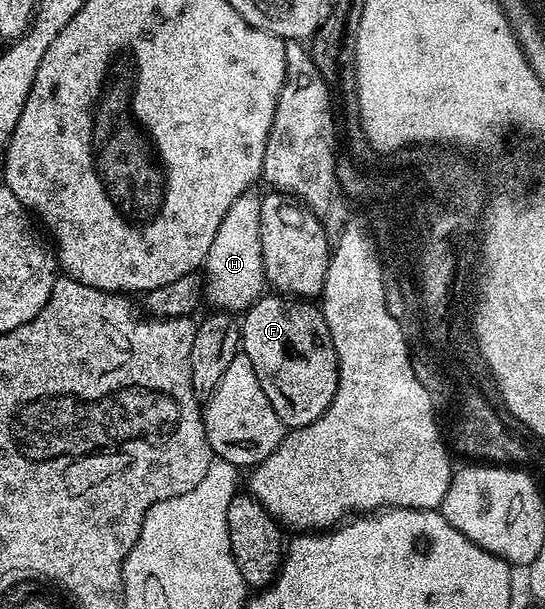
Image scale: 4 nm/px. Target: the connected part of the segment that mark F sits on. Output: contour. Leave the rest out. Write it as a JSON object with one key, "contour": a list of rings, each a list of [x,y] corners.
{"contour":[[[263,294],[245,309],[239,327],[240,351],[251,358],[255,378],[286,429],[302,428],[319,419],[331,406],[339,382],[337,351],[320,307],[305,298]]]}

